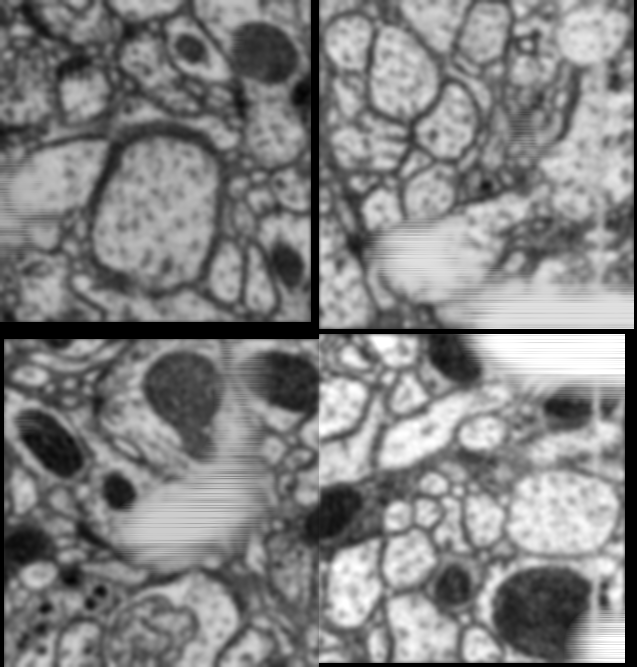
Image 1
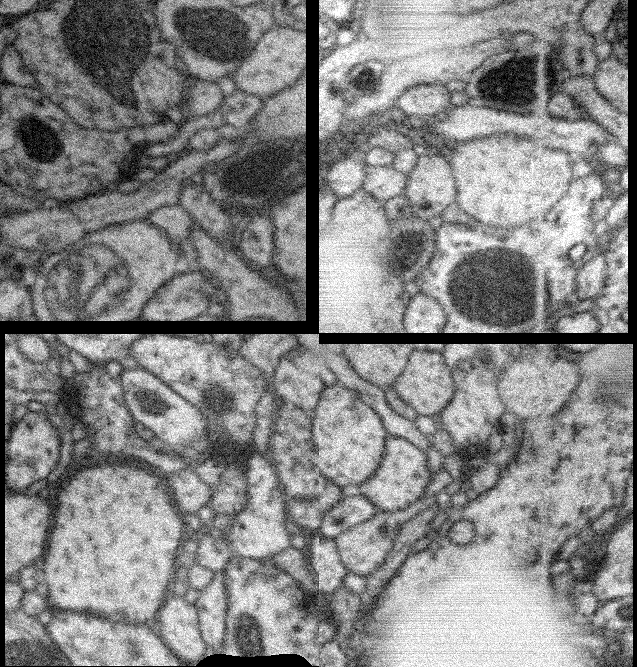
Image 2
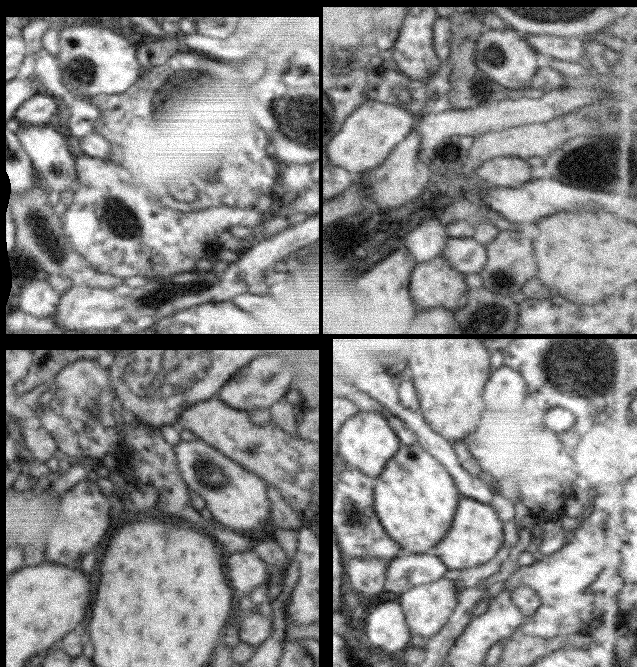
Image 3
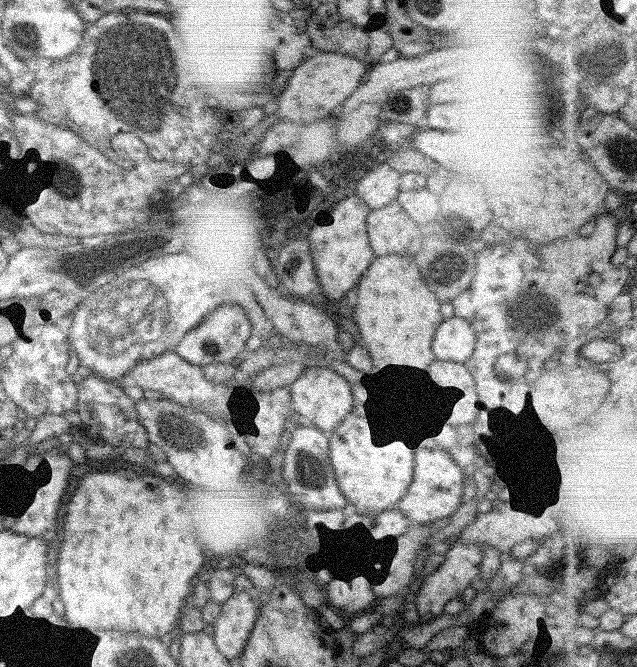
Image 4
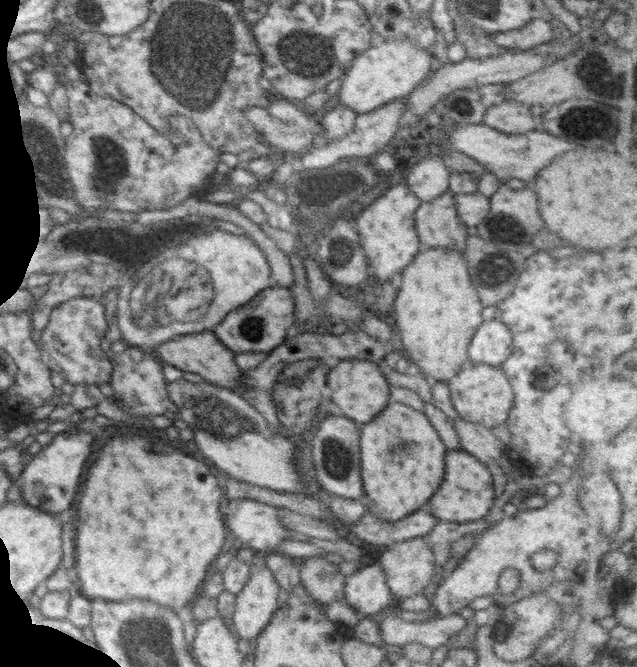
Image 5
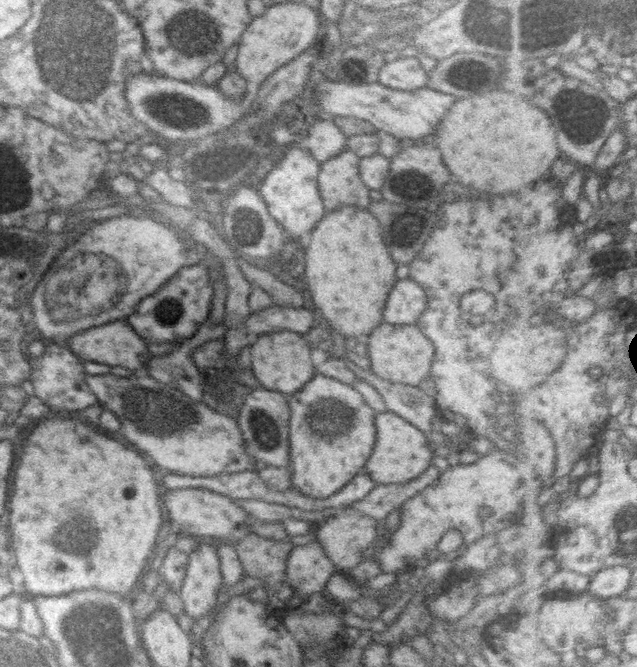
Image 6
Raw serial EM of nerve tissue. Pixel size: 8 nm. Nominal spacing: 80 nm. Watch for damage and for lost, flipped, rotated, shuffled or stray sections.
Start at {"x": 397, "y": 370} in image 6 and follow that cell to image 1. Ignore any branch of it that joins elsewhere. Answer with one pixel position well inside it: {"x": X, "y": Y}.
{"x": 484, "y": 40}

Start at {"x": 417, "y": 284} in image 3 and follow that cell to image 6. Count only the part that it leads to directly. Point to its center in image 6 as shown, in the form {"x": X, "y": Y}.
{"x": 339, "y": 179}

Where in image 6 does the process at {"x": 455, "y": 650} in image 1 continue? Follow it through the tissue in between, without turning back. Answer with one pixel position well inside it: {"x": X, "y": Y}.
{"x": 349, "y": 270}

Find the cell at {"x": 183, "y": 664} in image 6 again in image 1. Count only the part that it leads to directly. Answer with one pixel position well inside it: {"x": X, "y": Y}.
{"x": 224, "y": 278}

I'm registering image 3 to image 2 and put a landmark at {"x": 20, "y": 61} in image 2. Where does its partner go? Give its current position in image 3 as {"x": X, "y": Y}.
{"x": 109, "y": 139}

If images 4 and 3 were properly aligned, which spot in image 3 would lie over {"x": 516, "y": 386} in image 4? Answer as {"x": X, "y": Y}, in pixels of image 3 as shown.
{"x": 564, "y": 439}

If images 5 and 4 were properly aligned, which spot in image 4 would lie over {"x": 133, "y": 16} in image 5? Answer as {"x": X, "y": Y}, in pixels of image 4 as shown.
{"x": 70, "y": 41}

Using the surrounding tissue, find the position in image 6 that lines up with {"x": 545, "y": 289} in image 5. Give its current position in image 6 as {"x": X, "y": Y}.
{"x": 454, "y": 243}

